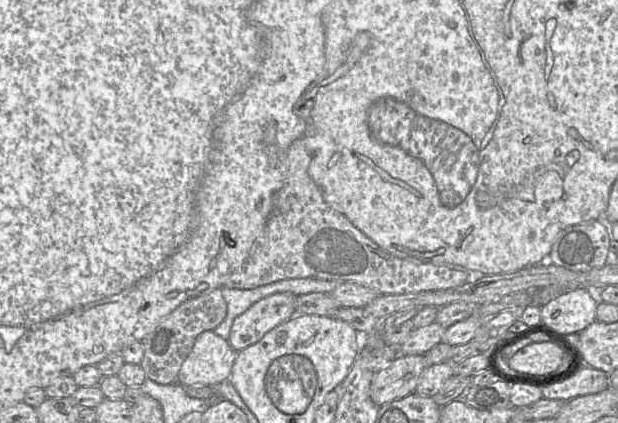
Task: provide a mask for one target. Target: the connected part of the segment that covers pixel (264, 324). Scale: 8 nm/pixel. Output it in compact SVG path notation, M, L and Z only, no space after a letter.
M288 292L274 293L252 304L236 317L228 342L239 352L261 340L264 335L296 315L297 296Z

